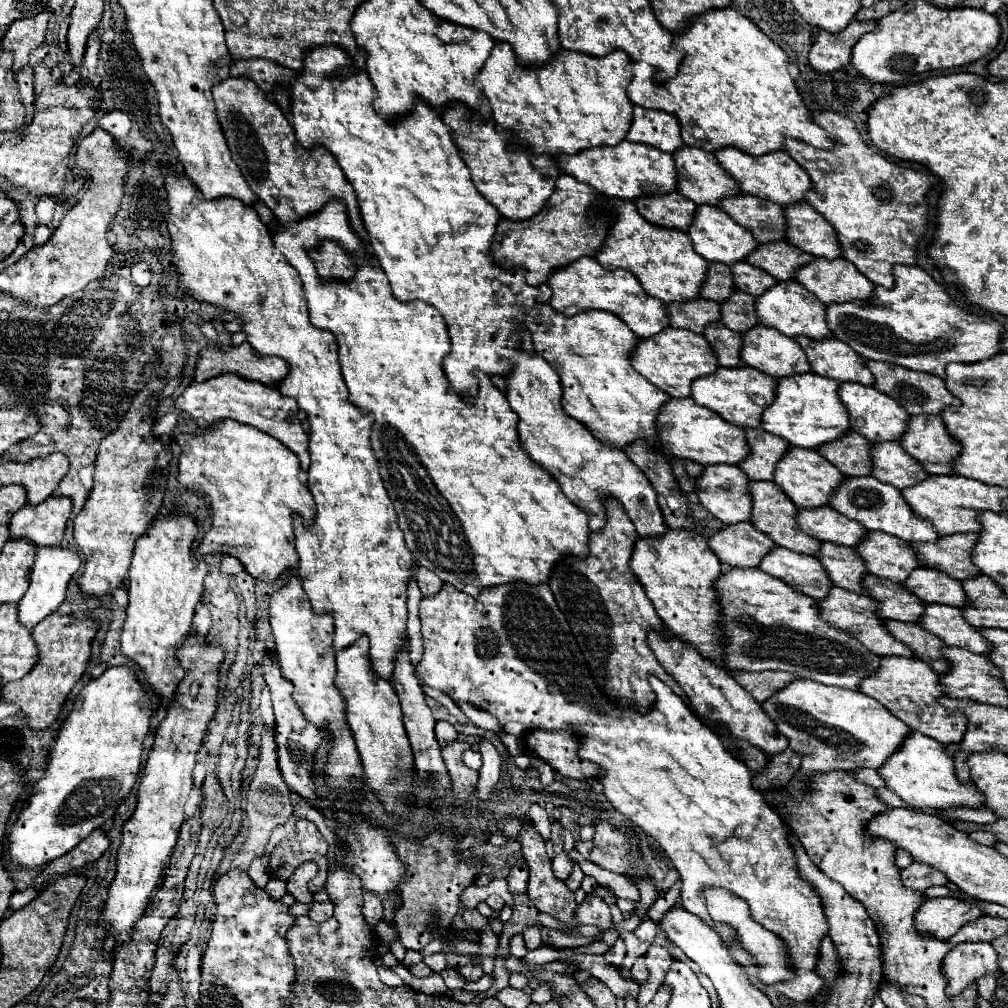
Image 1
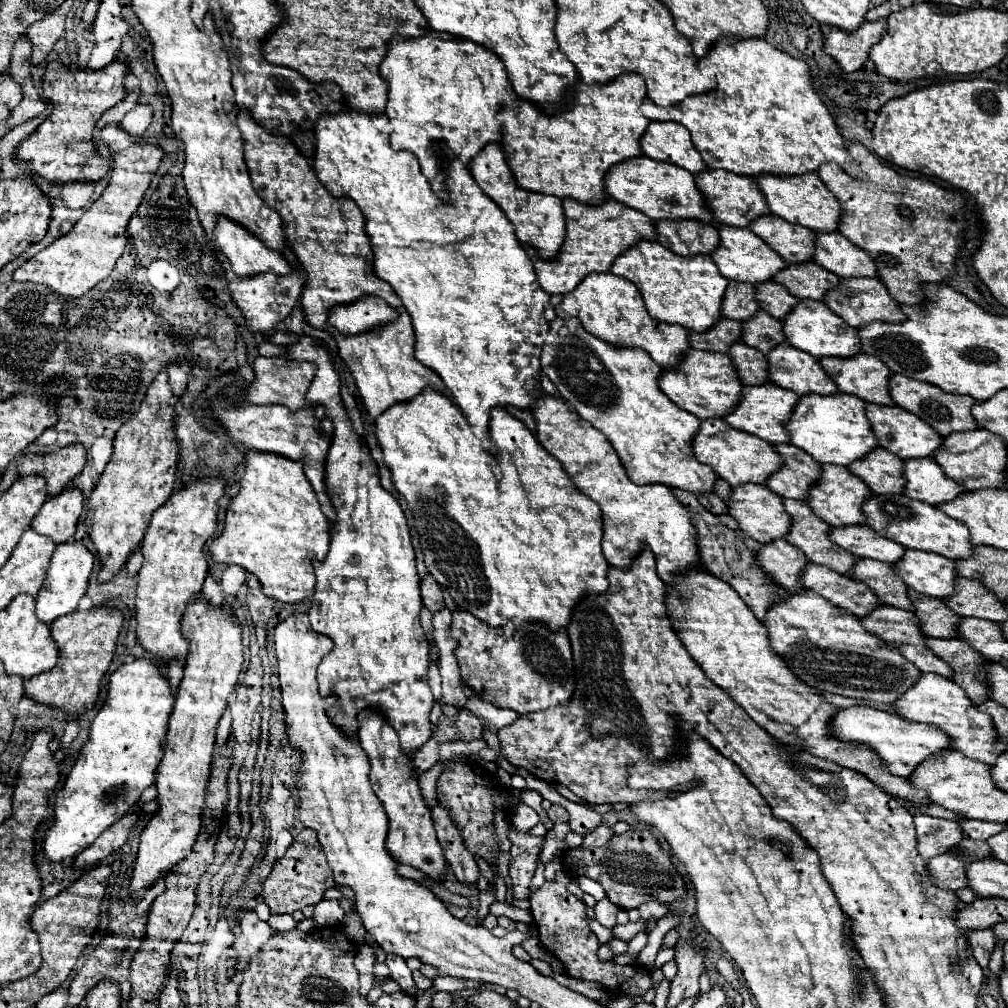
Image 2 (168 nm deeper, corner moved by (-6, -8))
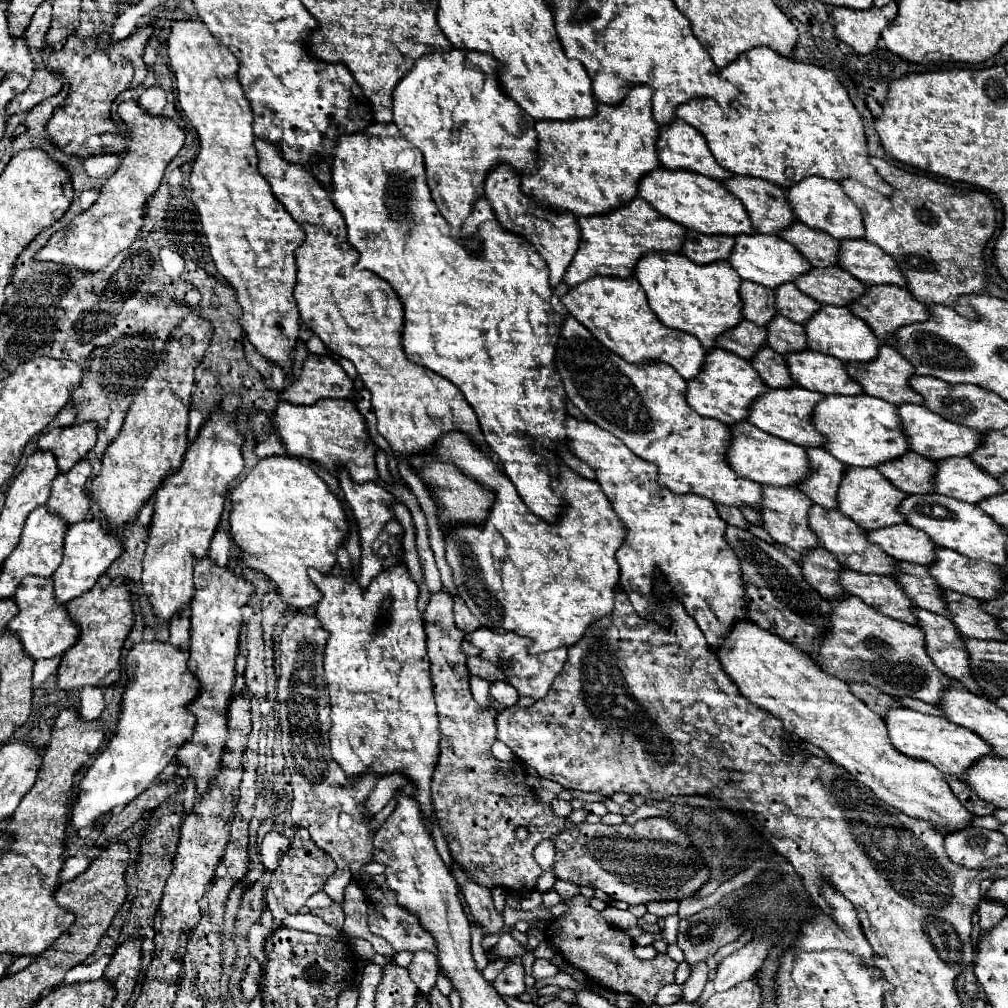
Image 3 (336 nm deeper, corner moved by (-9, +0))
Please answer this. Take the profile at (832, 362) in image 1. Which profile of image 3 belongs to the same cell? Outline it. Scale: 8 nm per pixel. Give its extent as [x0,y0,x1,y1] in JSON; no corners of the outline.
[845,344,923,404]

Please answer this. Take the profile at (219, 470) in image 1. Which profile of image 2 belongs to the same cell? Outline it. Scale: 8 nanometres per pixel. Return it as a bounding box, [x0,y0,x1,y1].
[210,450,330,604]

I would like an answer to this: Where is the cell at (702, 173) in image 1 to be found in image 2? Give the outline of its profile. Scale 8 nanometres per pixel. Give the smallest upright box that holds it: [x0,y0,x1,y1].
[696,170,772,228]

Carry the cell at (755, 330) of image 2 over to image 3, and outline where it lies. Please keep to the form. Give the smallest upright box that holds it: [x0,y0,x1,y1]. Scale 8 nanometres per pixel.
[767,314,807,354]

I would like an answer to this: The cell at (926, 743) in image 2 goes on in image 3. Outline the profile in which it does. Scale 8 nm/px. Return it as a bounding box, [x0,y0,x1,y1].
[883,708,989,776]

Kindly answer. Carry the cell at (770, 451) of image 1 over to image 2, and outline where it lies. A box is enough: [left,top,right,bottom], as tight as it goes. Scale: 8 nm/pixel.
[768,444,820,500]

